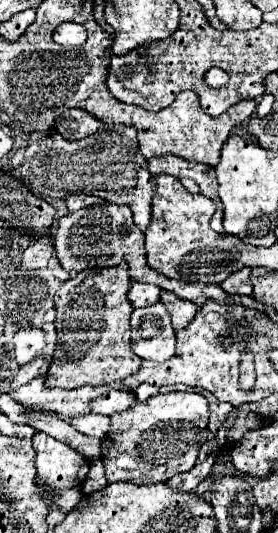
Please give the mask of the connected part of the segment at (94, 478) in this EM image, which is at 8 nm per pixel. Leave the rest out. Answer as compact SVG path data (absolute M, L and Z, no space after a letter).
M93 460L91 462L91 470L87 476L87 482L83 482L83 492L91 494L97 492L99 488L105 488L107 480L105 480L105 468L103 468L103 460Z

